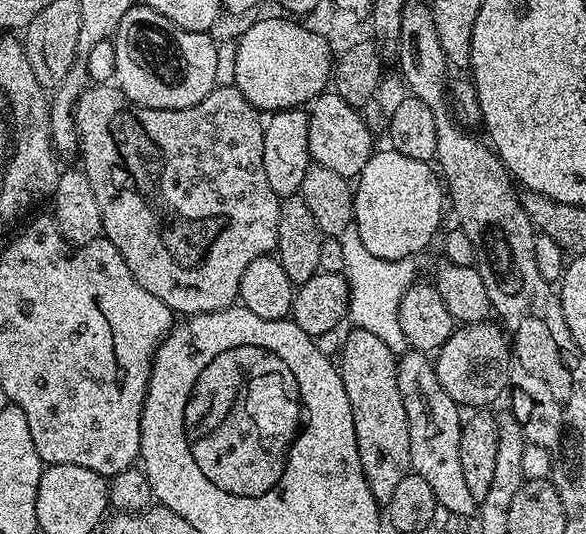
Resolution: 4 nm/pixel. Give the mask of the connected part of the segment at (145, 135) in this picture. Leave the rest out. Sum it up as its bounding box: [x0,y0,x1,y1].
[74,84,279,314]

